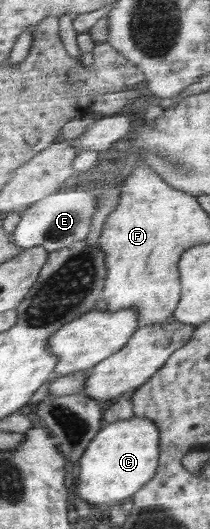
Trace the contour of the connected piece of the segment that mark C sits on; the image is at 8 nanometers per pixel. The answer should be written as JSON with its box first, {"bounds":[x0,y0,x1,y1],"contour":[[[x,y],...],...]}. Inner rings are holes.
{"bounds":[74,417,161,513],"contour":[[[132,417],[124,421],[104,424],[92,438],[80,458],[79,481],[74,496],[90,502],[93,509],[106,513],[108,508],[125,501],[153,479],[161,455],[158,426],[152,419]]]}

